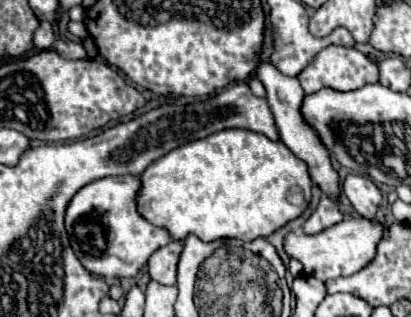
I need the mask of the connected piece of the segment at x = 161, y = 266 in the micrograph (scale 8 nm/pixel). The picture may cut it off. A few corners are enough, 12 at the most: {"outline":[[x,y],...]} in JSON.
{"outline":[[169,241],[147,263],[151,279],[175,285],[183,245]]}

